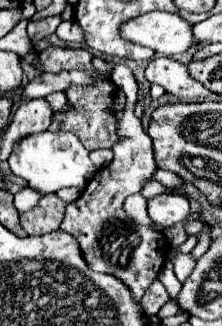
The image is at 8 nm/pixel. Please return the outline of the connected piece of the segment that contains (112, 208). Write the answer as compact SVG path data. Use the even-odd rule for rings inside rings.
M113 62L113 84L127 96L123 118L119 120L119 128L117 128L119 140L117 140L117 146L113 146L115 158L109 166L101 168L95 174L95 178L83 190L83 196L77 202L67 206L65 218L61 222L61 230L69 232L79 242L83 258L91 270L121 278L121 282L129 284L133 300L141 302L145 290L157 278L161 266L165 264L169 244L161 230L135 224L123 210L125 198L135 192L141 192L143 186L149 180L153 180L157 164L153 160L151 138L145 134L145 130L141 128L141 120L133 112L137 104L137 82L133 78L133 72L125 64ZM105 228L107 228L107 258L103 250Z

